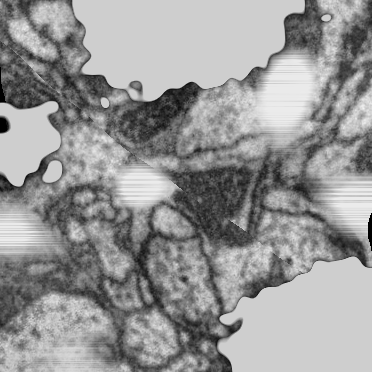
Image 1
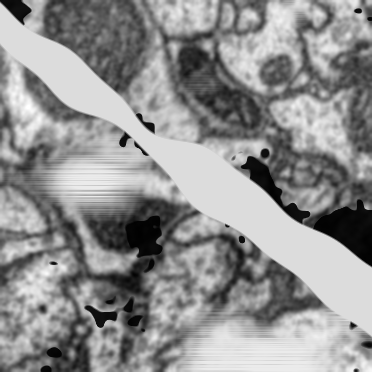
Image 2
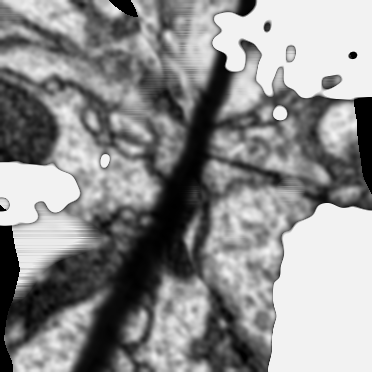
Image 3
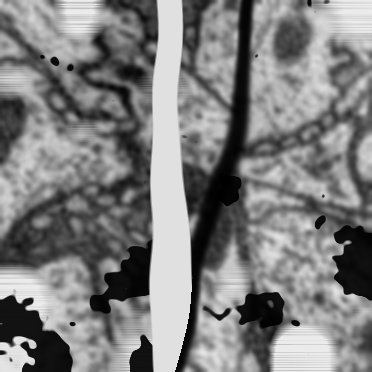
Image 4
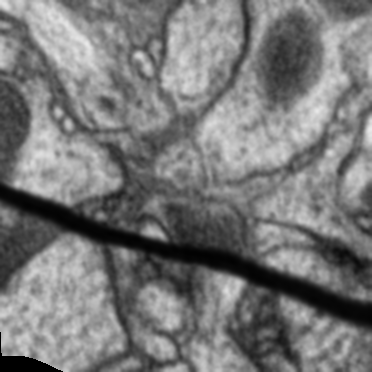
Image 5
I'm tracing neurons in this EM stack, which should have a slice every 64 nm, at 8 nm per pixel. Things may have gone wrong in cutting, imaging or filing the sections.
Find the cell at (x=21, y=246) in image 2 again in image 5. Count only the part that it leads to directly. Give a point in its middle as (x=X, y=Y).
(x=269, y=236)

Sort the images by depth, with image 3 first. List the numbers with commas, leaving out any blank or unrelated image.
3, 4, 5, 1, 2

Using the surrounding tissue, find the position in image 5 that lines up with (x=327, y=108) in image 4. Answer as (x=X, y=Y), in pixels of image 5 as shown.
(x=318, y=133)

